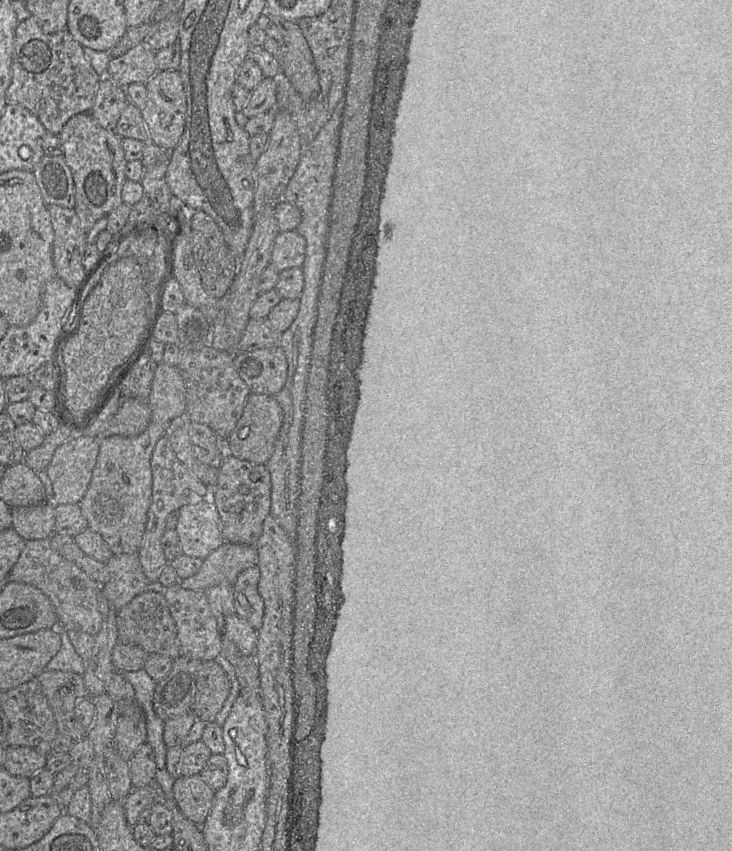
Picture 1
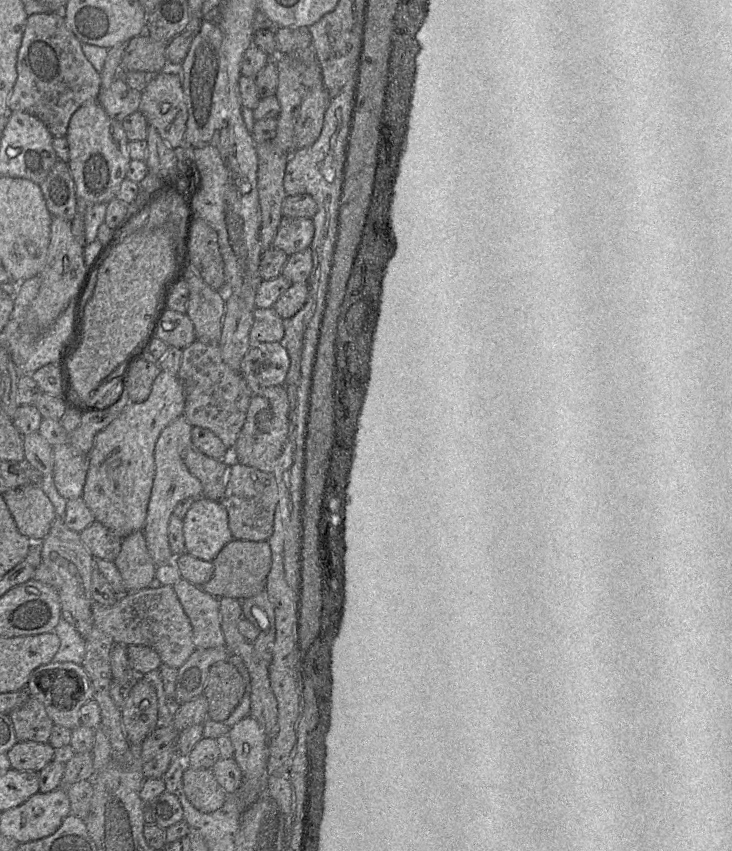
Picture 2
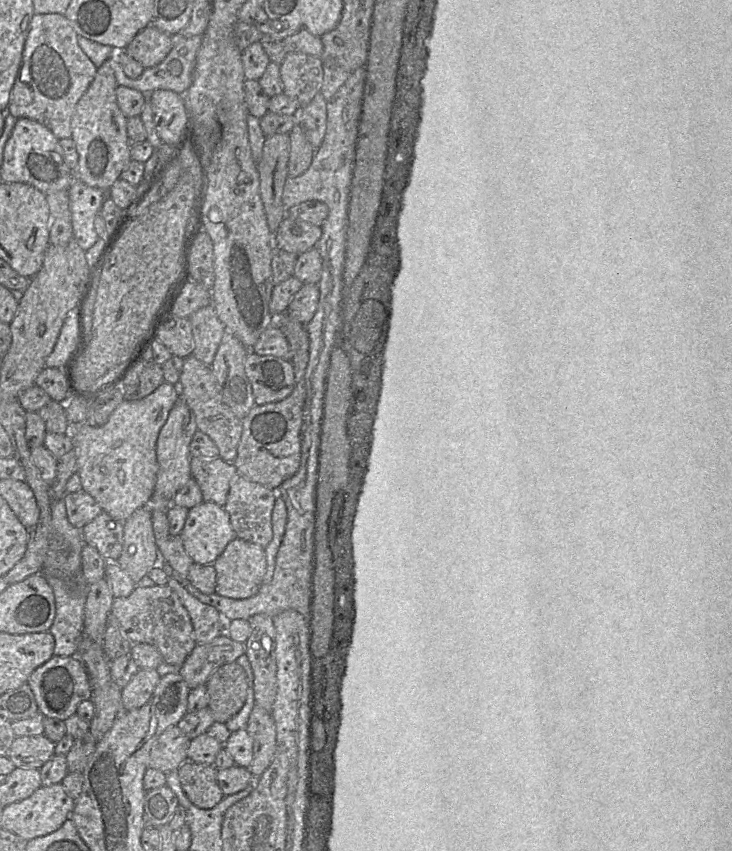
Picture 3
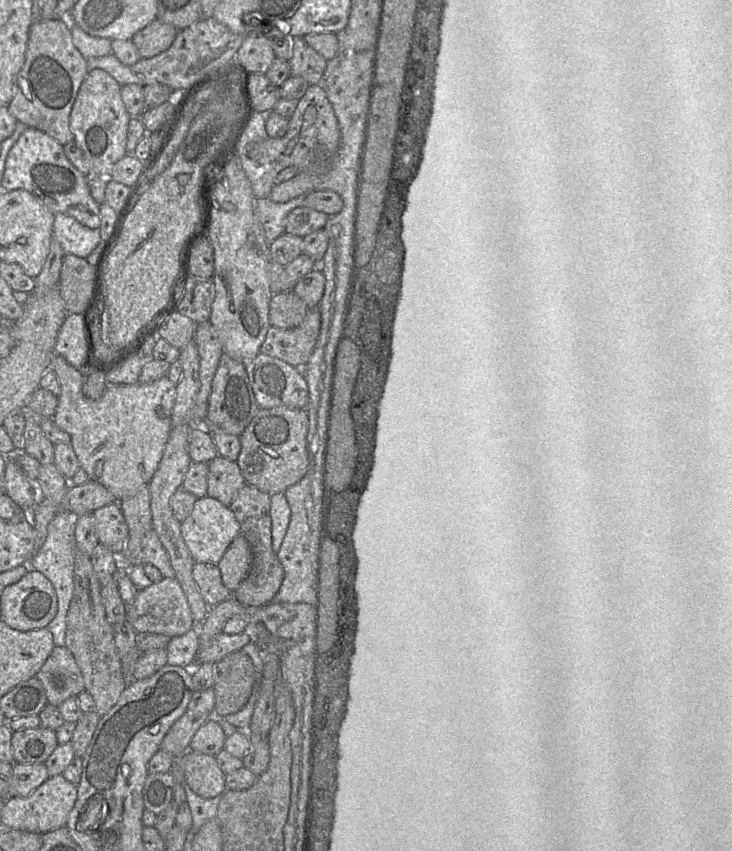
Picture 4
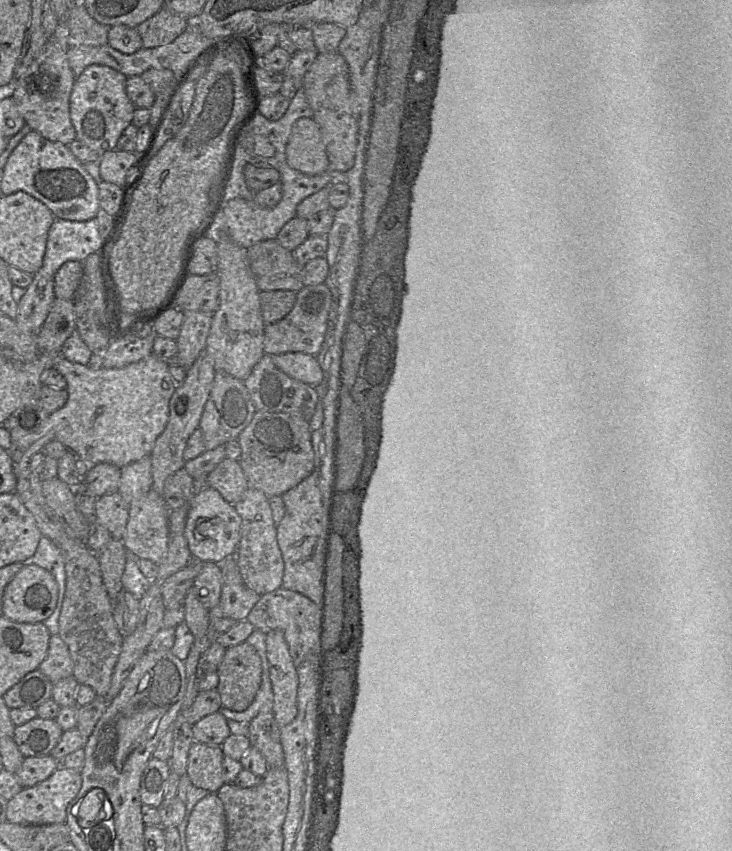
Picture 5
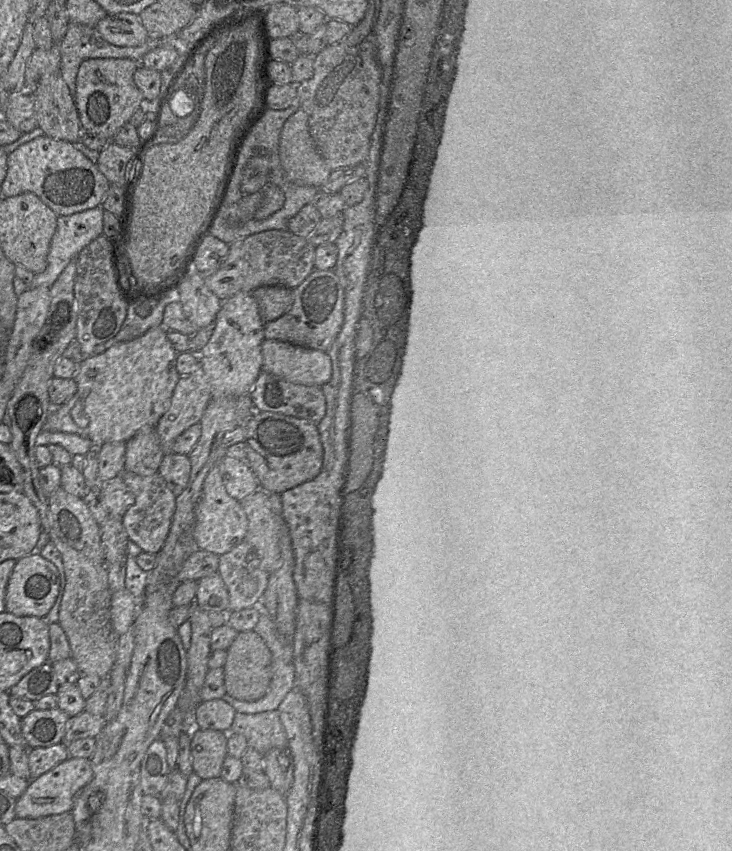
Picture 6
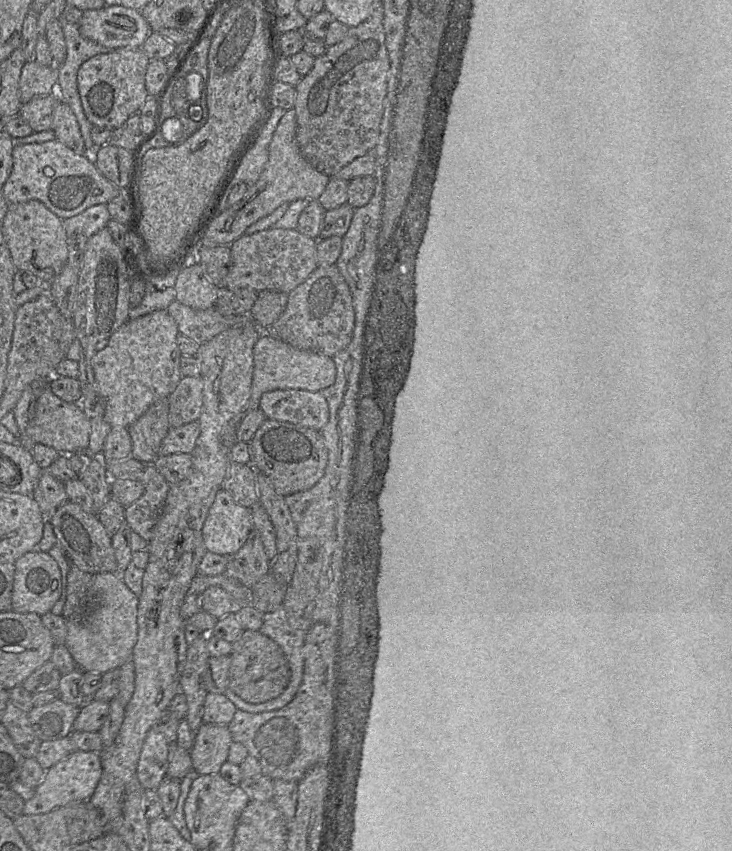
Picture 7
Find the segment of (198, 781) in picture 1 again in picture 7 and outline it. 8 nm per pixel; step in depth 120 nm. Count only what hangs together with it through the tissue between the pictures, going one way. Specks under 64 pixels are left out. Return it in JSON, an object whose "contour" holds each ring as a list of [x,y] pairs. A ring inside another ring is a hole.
{"contour":[[[203,723],[190,749],[192,770],[201,775],[218,774],[233,742],[228,726]]]}

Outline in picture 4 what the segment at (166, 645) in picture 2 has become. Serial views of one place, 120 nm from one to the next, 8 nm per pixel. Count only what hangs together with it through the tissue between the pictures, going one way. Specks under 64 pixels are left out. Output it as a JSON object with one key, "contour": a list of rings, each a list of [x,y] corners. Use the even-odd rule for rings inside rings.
{"contour":[[[163,577],[159,582],[139,590],[134,602],[126,607],[126,620],[138,634],[156,633],[170,638],[184,635],[196,627],[186,596],[175,577]]]}

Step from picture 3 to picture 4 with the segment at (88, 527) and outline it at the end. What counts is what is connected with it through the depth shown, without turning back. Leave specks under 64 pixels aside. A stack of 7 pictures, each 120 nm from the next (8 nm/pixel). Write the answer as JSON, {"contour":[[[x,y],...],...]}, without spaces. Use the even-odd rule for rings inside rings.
{"contour":[[[116,501],[93,513],[98,542],[115,555],[122,555],[128,538],[128,526]]]}

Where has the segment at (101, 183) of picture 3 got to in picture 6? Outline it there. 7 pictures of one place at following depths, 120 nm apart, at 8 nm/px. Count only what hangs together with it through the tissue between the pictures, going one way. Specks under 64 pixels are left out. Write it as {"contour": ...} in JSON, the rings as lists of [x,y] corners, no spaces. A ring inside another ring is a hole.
{"contour":[[[95,58],[85,60],[78,71],[76,79],[76,92],[74,101],[79,115],[81,127],[84,132],[95,133],[113,141],[117,131],[129,122],[133,113],[139,107],[146,107],[143,94],[136,86],[133,75],[140,62],[129,58]]]}

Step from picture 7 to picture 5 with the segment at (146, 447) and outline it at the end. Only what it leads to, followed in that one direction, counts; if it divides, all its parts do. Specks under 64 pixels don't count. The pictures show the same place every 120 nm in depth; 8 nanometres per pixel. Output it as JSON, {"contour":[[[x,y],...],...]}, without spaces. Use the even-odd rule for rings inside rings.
{"contour":[[[145,456],[121,468],[118,491],[130,504],[152,489],[151,457]]]}

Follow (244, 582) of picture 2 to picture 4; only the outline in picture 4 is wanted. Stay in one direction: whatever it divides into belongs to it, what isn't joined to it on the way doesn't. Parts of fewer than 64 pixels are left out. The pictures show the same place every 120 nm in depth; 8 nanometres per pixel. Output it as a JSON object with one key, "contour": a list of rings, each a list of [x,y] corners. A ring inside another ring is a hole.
{"contour":[[[238,535],[217,564],[223,584],[230,592],[233,593],[247,576],[252,560],[249,542],[244,536]]]}

